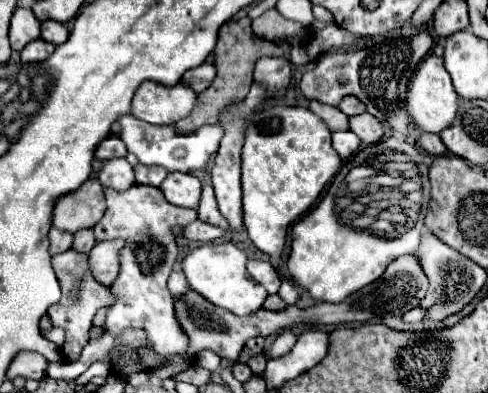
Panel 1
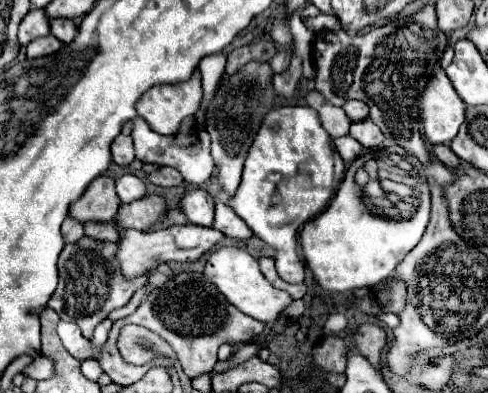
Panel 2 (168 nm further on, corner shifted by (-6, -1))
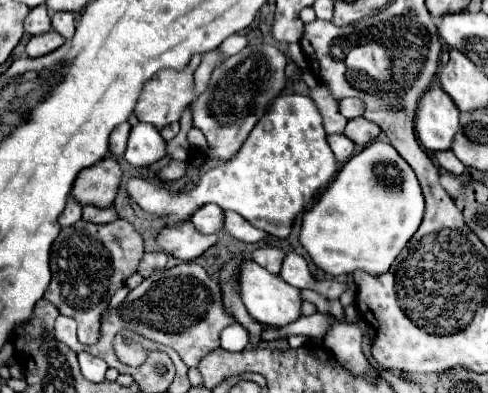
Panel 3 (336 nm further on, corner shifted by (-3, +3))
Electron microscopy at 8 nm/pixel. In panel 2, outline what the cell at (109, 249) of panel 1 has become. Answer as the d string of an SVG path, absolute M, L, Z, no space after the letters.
M184 224L184 226L172 226L164 230L154 232L138 232L138 230L126 230L122 238L118 240L116 258L122 270L124 278L138 278L154 268L158 268L162 262L194 262L204 252L208 252L212 246L216 246L224 238L222 232L214 228L204 228L198 224Z

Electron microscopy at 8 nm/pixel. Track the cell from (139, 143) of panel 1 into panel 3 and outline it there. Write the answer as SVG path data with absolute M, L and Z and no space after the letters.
M137 124L129 134L125 160L131 166L147 168L165 156L165 140L151 124Z

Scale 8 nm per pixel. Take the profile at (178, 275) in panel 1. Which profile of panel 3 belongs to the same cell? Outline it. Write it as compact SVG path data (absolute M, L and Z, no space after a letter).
M162 252L145 253L139 263L138 273L143 278L148 278L156 269L164 269L167 260L167 255Z

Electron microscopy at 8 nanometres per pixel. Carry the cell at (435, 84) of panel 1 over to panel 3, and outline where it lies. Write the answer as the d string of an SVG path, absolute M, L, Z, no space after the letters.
M433 84L419 100L415 132L423 148L449 150L459 130L459 110L439 84Z

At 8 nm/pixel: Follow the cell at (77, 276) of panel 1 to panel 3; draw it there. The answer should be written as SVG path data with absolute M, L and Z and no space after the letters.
M117 218L103 226L79 220L75 226L61 228L51 246L51 284L45 290L45 298L53 302L63 316L77 322L77 336L81 344L89 346L99 340L101 312L107 308L115 290L125 286L125 280L137 272L141 256L143 238L127 220Z

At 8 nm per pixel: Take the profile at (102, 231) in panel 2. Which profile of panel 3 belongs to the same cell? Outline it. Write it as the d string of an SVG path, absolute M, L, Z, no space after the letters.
M83 206L83 220L95 224L107 224L117 218L115 208L97 208L97 206Z

